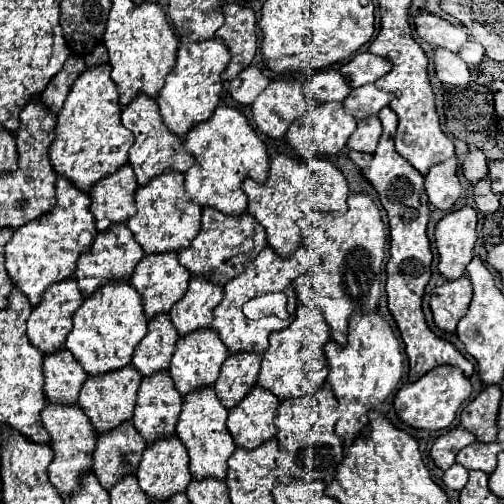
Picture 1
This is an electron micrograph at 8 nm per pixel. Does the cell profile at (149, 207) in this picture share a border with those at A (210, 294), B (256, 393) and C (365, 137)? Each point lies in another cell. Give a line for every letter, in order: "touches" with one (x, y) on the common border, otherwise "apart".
A: apart
B: apart
C: apart

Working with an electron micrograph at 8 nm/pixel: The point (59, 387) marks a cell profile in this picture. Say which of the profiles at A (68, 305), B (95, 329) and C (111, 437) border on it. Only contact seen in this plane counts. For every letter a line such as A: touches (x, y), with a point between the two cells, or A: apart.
A: touches (54, 350)
B: touches (76, 359)
C: apart

